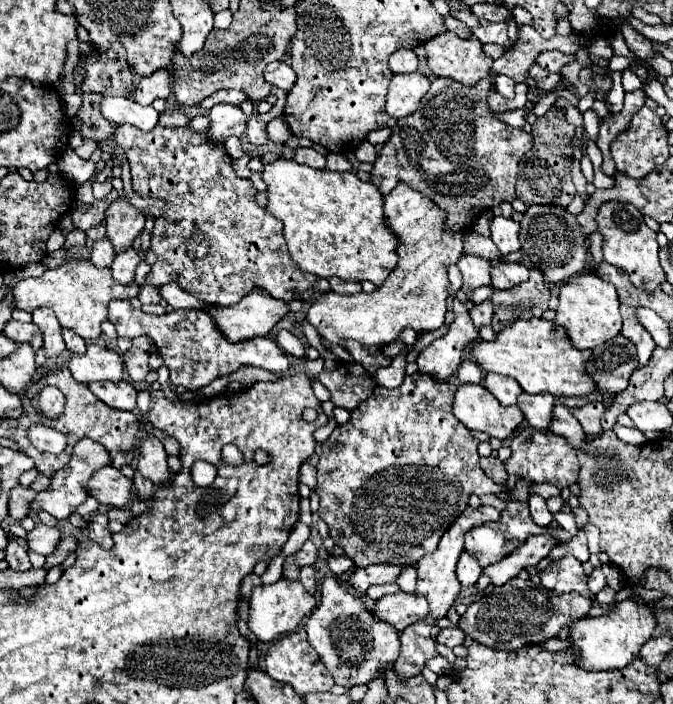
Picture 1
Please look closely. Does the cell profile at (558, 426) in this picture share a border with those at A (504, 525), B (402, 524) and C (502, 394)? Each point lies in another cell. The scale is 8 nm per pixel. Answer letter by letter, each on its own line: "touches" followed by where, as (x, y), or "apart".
A: apart
B: touches (564, 437)
C: apart

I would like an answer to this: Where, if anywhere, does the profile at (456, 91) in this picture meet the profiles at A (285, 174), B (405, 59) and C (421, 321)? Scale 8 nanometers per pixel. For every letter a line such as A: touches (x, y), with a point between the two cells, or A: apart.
A: touches (377, 187)
B: apart
C: touches (432, 201)

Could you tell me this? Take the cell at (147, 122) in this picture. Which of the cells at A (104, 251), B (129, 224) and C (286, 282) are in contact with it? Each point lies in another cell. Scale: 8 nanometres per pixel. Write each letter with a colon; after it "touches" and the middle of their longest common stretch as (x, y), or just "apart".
A: apart
B: apart
C: touches (137, 127)

